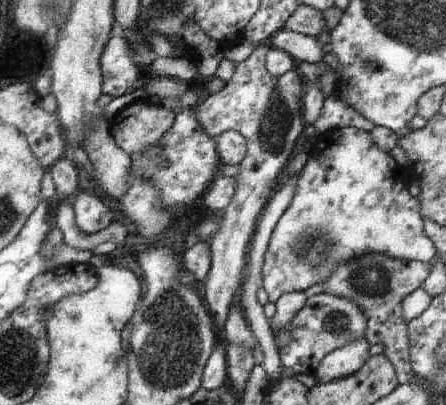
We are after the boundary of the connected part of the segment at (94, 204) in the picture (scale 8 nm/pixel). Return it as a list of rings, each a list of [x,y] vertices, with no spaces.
[[[79,190],[71,201],[75,211],[75,224],[87,236],[102,232],[115,221],[115,210],[105,205],[95,194]]]

